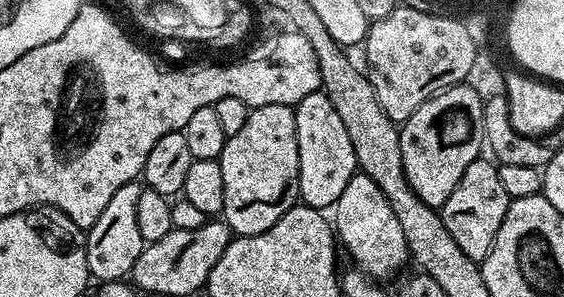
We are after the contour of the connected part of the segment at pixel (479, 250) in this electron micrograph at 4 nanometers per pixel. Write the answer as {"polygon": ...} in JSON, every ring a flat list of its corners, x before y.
{"polygon":[[479,156,472,160,472,164,468,164,468,168,464,168,460,184,452,188,452,196,448,196,448,200,440,207,444,228,452,232,452,240,460,244,464,256,479,264,485,260,496,240,496,232,500,232,500,224,504,224,511,201,508,192,504,192,500,184,498,166,489,157]]}

